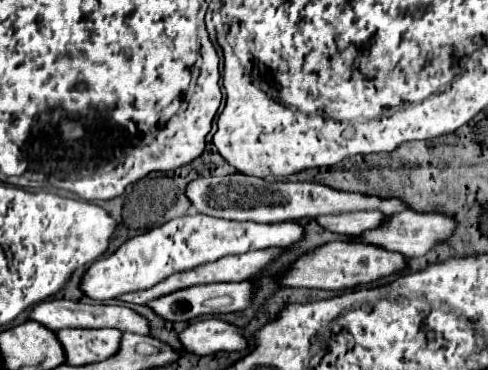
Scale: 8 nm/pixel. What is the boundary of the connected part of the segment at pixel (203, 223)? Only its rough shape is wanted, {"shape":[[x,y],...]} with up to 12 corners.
{"shape":[[171,219],[85,271],[95,301],[225,255],[287,247],[297,223]]}

